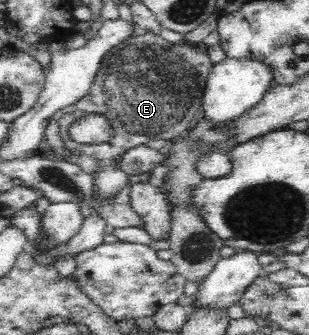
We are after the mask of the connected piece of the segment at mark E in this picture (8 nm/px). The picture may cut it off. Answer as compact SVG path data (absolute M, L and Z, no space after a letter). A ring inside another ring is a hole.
M147 33L146 35L135 35L129 40L125 40L121 45L113 47L102 59L102 65L95 74L93 85L89 88L85 98L77 104L77 109L70 115L63 115L58 120L60 135L65 143L66 149L77 149L84 155L88 155L94 163L94 168L90 171L90 199L101 207L115 199L123 191L123 187L128 184L129 174L123 170L121 161L125 153L131 149L145 145L152 139L163 139L171 141L179 138L188 131L193 124L197 123L195 113L204 105L205 87L209 73L216 64L211 59L209 53L210 45L204 42L194 45L181 43L171 43L163 39L160 34ZM89 115L103 116L109 122L112 136L101 143L81 143L73 140L69 135L69 127Z

